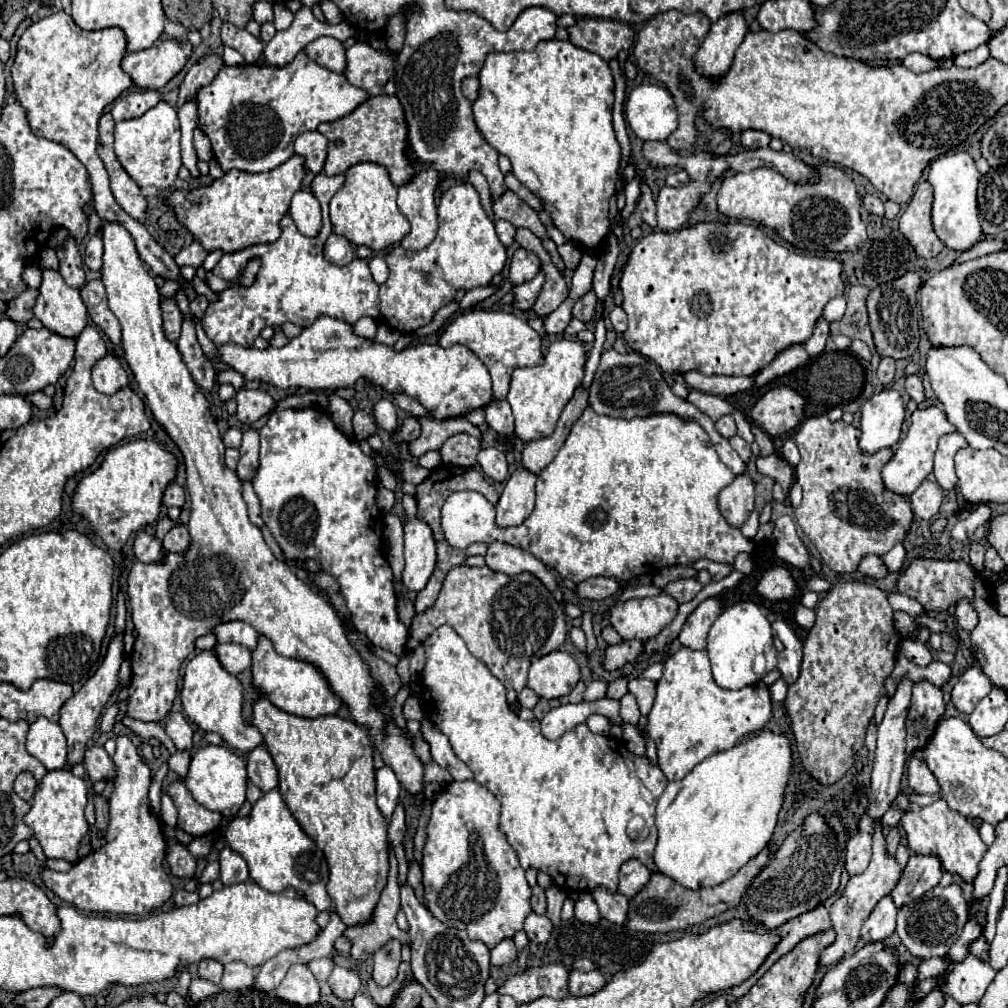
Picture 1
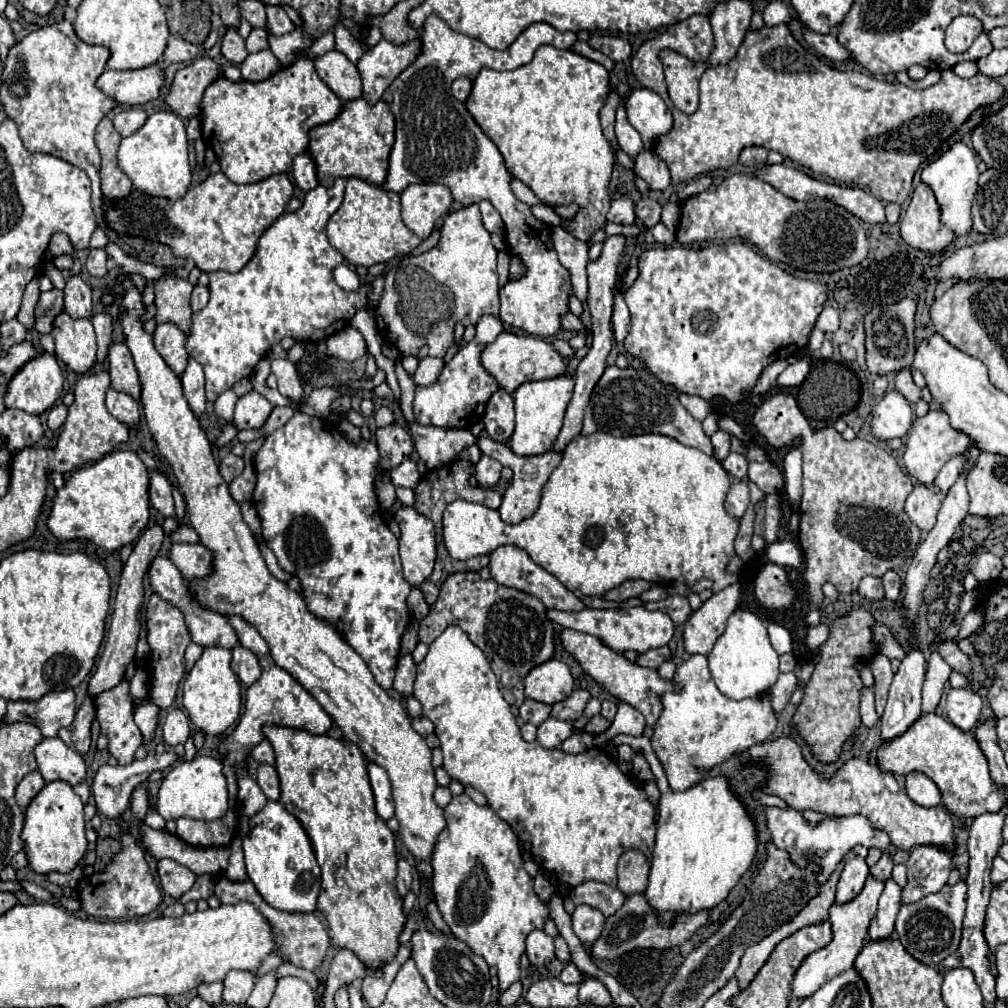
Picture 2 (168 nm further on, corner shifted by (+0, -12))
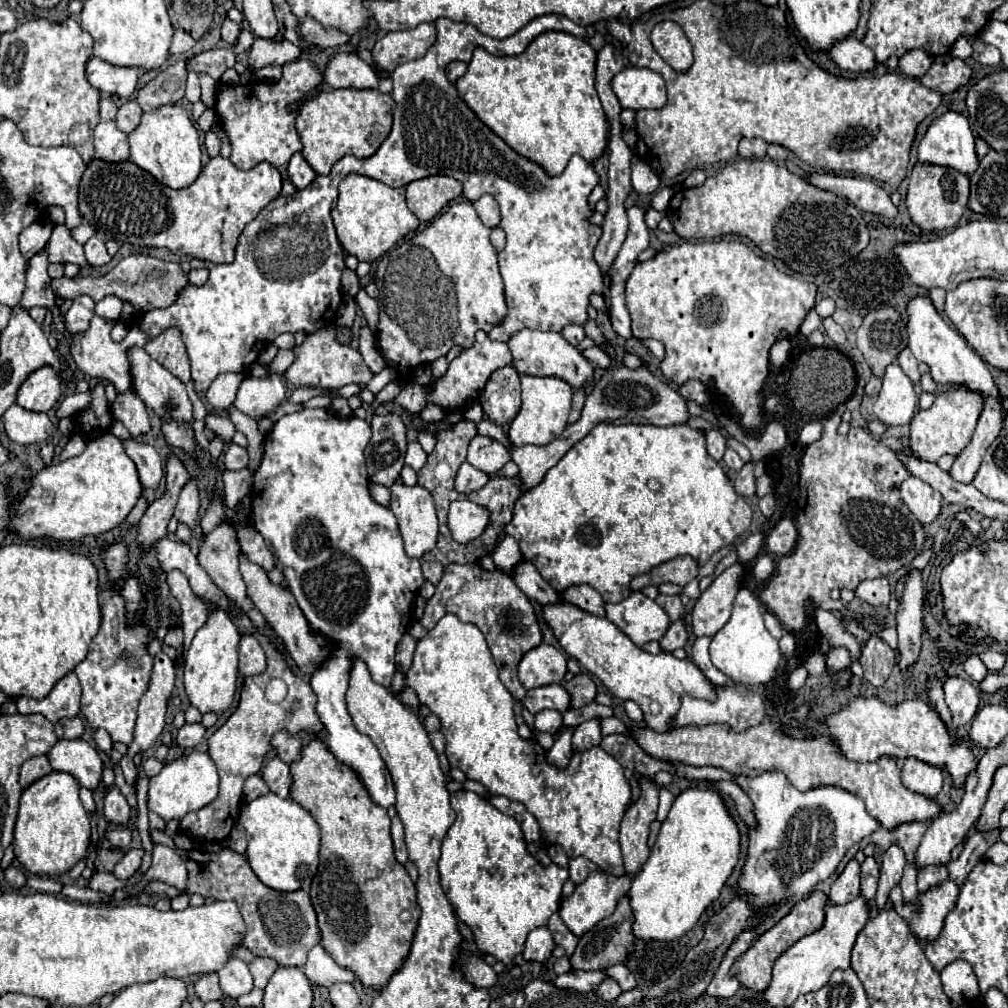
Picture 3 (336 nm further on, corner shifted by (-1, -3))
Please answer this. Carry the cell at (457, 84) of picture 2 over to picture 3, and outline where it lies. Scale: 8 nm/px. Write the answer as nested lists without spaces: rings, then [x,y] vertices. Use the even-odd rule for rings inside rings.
[[[453,61],[453,63],[449,63],[449,67],[447,67],[447,79],[449,79],[451,83],[455,83],[459,77],[465,75],[465,71],[467,71],[467,65],[465,65],[463,61]]]

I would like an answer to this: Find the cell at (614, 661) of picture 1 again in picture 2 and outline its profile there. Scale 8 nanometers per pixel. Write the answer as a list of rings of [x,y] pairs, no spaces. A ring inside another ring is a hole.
[[[662,646],[662,648],[656,648],[656,650],[648,650],[646,654],[640,654],[638,664],[640,666],[646,666],[646,668],[658,668],[670,656],[672,656],[670,654],[670,648],[668,646]]]

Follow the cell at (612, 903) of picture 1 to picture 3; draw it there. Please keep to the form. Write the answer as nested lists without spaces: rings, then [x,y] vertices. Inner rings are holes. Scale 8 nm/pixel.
[[[577,857],[577,859],[571,859],[569,861],[569,879],[575,883],[575,885],[581,885],[589,873],[593,873],[597,869],[595,863],[591,863],[589,859],[585,857]]]

